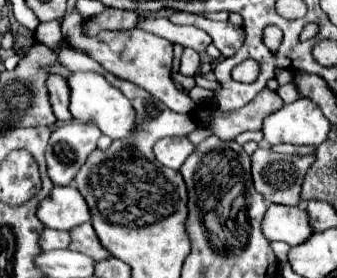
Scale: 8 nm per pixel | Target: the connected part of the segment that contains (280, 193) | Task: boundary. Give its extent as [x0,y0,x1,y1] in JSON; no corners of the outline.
[251,147,315,205]

